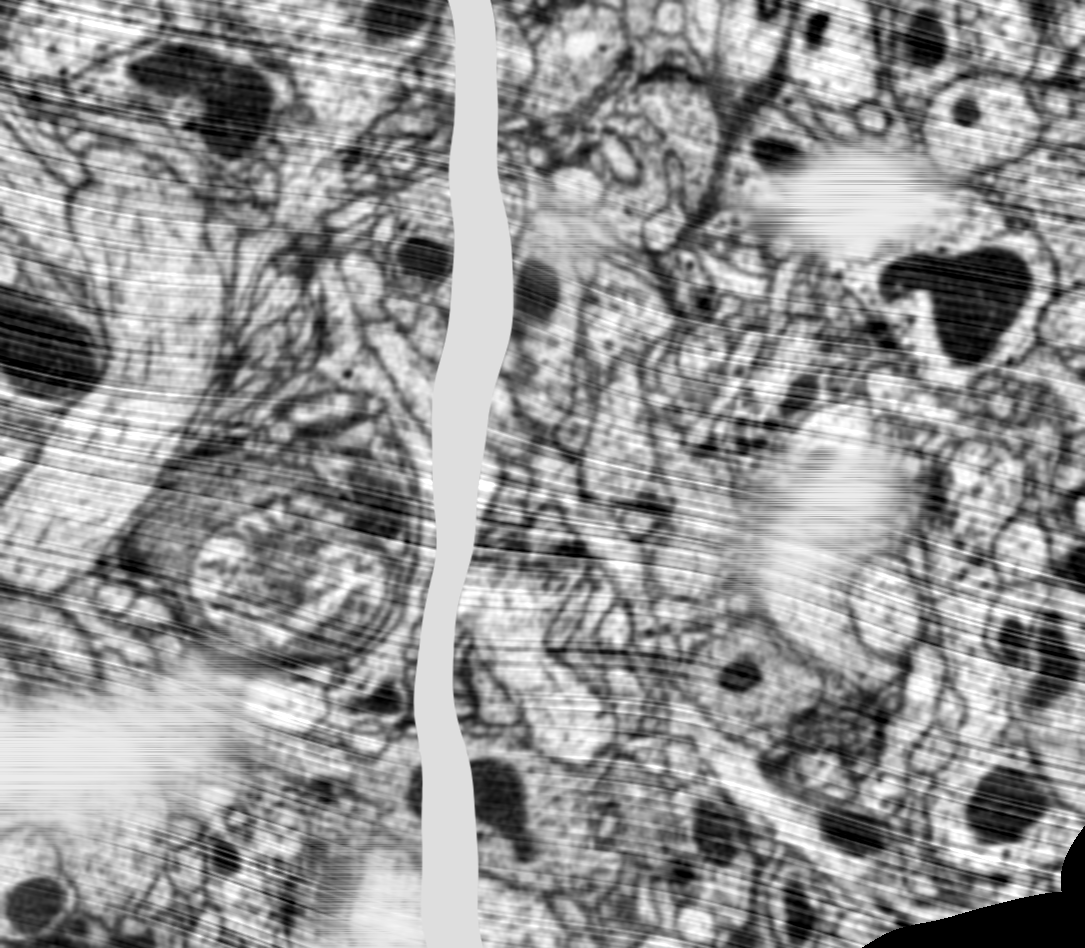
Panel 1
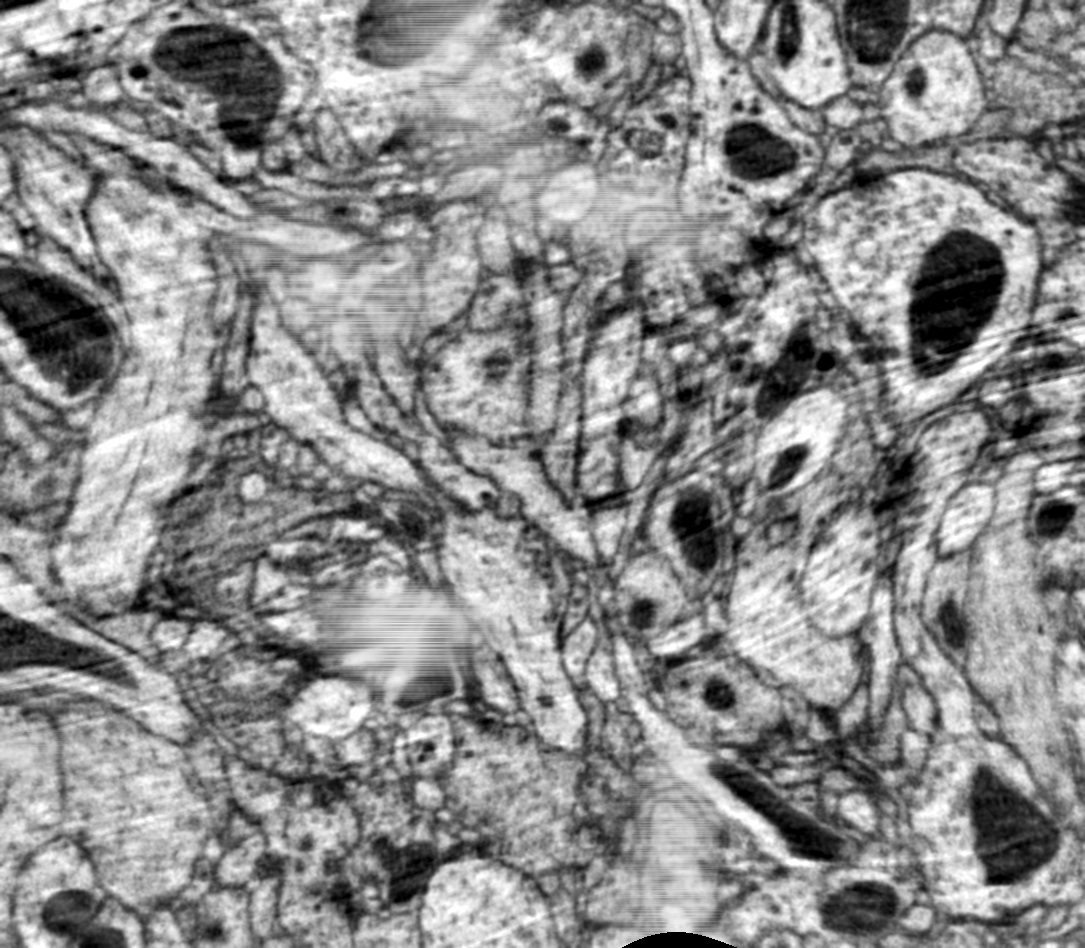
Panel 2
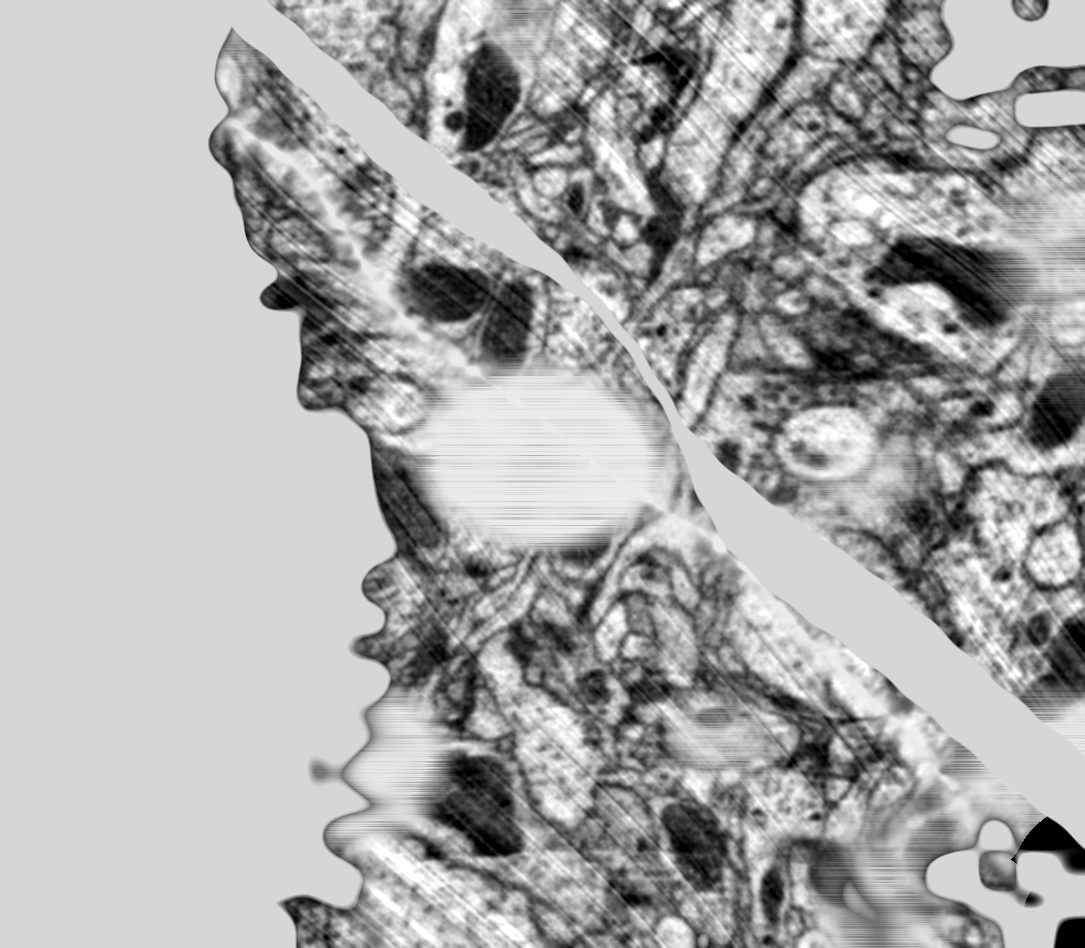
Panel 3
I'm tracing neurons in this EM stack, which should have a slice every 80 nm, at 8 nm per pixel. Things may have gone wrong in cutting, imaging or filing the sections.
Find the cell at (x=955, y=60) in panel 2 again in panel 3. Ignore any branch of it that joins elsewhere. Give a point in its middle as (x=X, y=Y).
(x=982, y=115)

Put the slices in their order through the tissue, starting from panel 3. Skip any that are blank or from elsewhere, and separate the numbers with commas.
3, 1, 2

